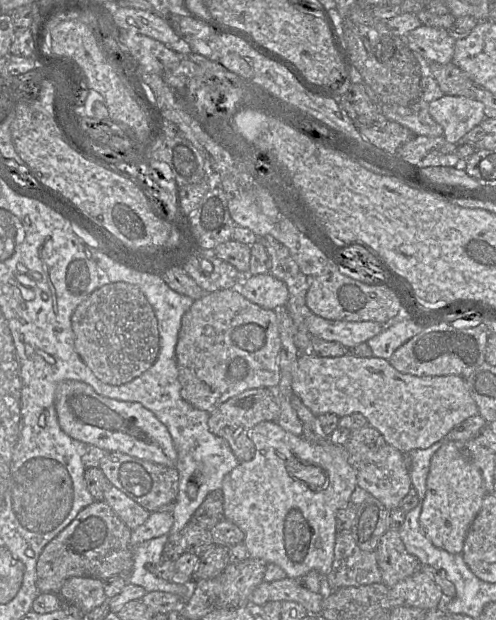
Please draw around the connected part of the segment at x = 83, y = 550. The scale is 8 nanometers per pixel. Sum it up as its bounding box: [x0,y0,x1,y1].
[36,500,132,595]

